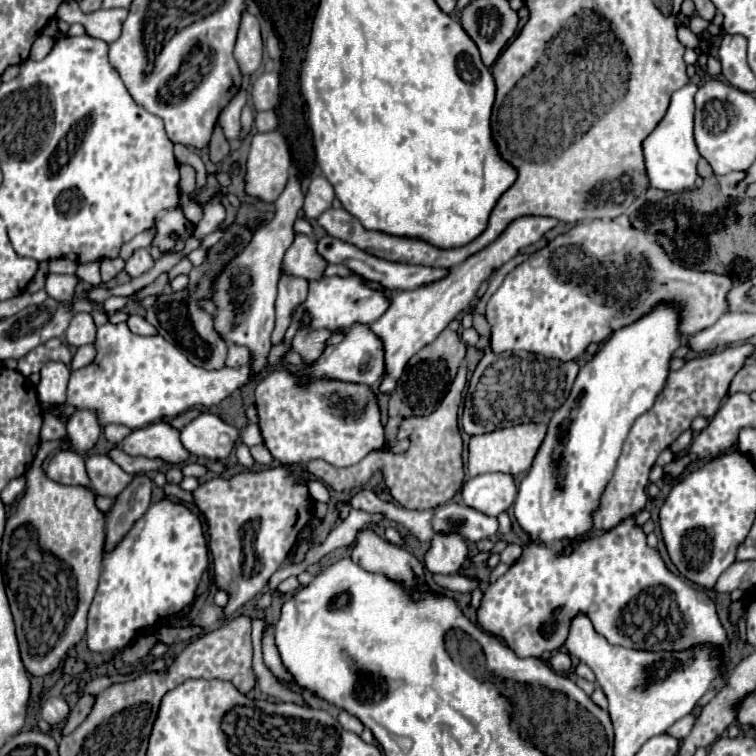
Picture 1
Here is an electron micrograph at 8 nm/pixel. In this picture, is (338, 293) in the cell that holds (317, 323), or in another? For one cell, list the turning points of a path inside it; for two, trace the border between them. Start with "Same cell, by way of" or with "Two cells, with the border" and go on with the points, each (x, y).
Same cell, by way of (327, 310)

